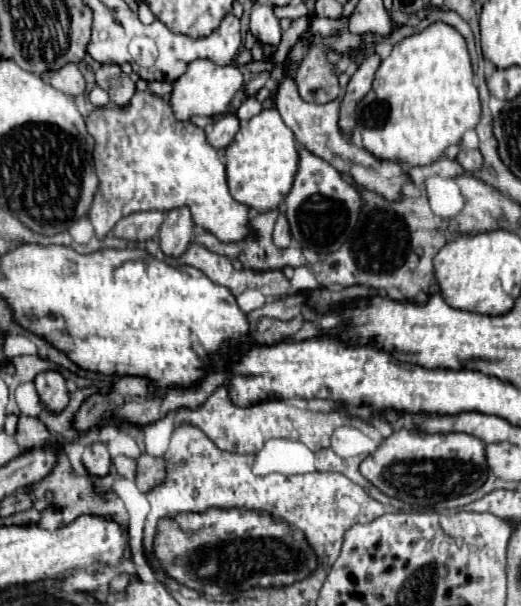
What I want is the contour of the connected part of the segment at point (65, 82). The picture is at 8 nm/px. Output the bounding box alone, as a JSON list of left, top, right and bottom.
[41,64,85,96]

